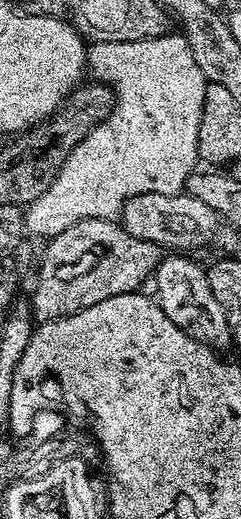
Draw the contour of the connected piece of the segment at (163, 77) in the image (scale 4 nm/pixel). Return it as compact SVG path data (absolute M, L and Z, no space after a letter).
M166 34L139 42L90 43L87 48L87 72L96 83L107 85L113 92L113 112L103 123L96 124L87 138L79 142L79 146L75 146L53 184L43 195L35 198L33 204L28 205L26 233L41 242L52 240L61 231L83 219L116 221L125 208L125 201L132 196L148 192L178 195L198 167L203 121L207 115L207 79L199 62L195 62L184 35Z

